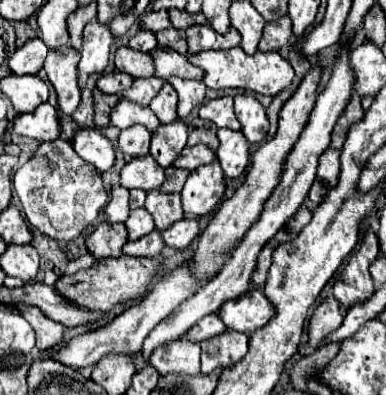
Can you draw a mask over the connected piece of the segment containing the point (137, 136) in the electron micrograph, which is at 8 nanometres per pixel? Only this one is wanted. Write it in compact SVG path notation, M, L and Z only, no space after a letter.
M142 125L128 127L120 131L120 143L118 149L128 157L146 157L150 147L150 131Z

